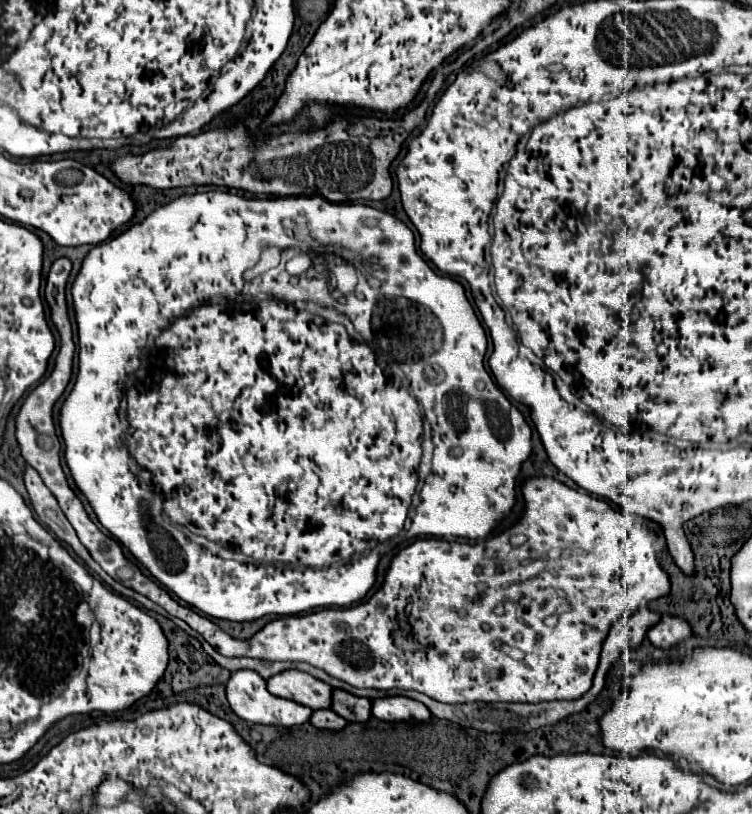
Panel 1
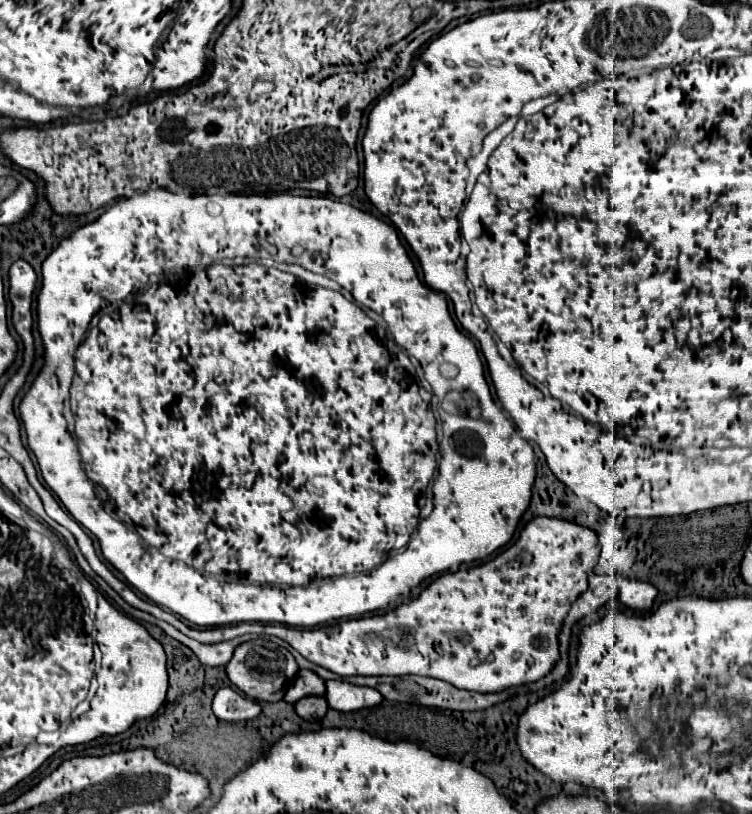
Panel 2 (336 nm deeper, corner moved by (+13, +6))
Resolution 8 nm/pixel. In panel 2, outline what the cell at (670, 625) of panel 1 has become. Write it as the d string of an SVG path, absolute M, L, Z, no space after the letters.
M623 576L623 584L619 584L619 594L617 596L629 608L651 610L653 600L657 596L657 588L653 584L649 584L649 582Z

